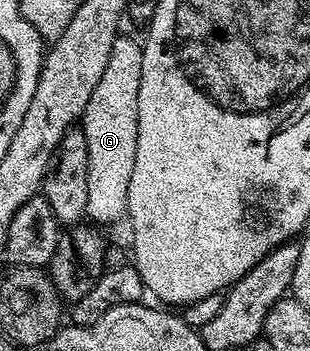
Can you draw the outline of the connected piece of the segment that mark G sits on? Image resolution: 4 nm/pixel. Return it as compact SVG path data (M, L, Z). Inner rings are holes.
M117 38L115 45L111 45L111 58L107 61L107 69L103 69L103 78L95 85L95 93L91 93L91 101L87 101L87 109L79 120L87 143L85 214L97 225L124 220L129 209L127 185L131 185L131 169L135 169L139 81L143 73L141 49L138 40L136 43L133 39Z

